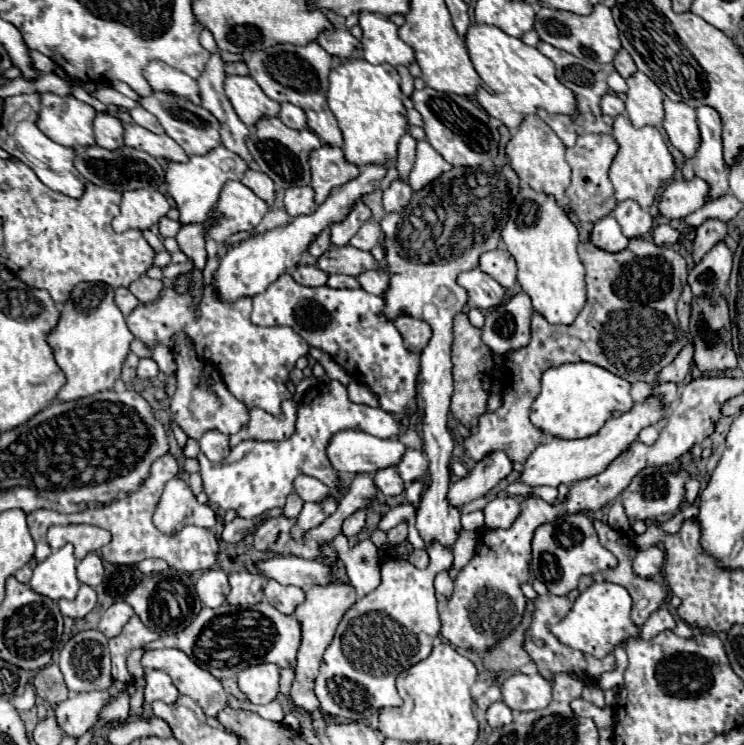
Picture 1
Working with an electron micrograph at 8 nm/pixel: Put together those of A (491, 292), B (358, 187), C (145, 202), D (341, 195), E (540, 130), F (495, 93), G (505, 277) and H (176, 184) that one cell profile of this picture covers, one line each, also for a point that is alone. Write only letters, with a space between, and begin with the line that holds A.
A
B D
C
E
F
G
H

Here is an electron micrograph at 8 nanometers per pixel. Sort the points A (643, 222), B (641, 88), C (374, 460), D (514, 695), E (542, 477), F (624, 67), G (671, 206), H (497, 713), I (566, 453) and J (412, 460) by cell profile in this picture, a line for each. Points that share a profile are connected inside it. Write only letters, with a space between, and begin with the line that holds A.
A
B
C
D
E I
F
G
H
J

